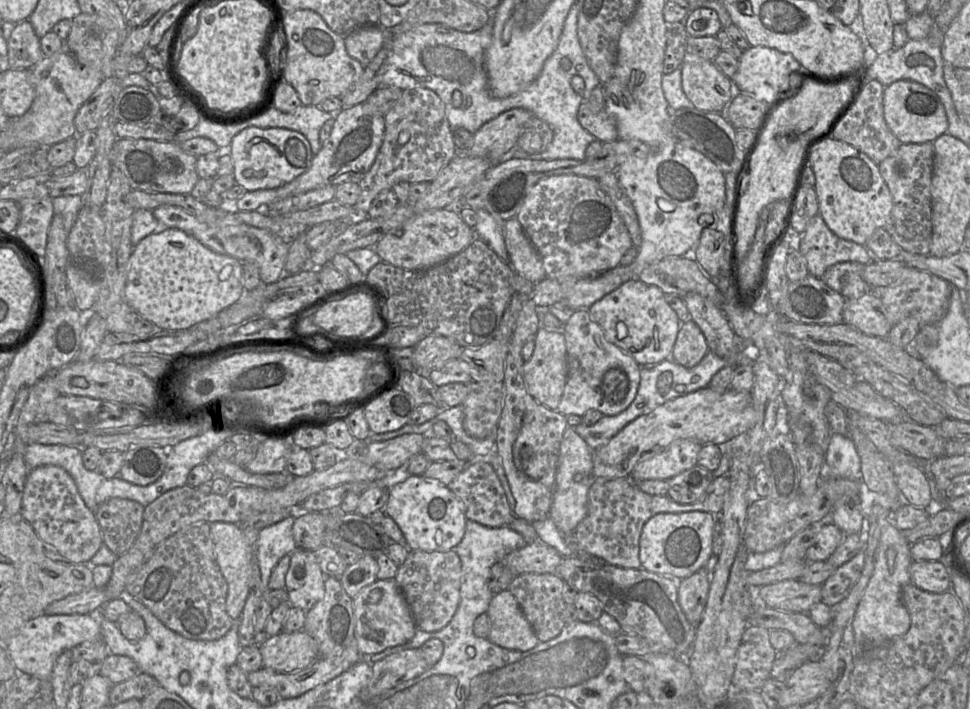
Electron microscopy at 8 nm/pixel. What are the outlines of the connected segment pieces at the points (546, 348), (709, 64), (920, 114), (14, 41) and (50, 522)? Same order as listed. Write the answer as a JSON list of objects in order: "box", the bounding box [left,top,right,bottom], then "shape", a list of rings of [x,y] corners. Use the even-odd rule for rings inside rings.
[{"box":[523,327,568,410],"shape":[[[540,327],[534,336],[535,346],[530,359],[524,362],[523,378],[529,394],[540,404],[556,410],[561,400],[568,376],[565,337],[561,332]]]},{"box":[681,52,735,113],"shape":[[[686,52],[681,65],[682,88],[694,107],[705,112],[721,113],[735,94],[733,81],[711,60]]]},{"box":[883,80,948,144],"shape":[[[898,80],[885,87],[883,94],[884,119],[902,144],[933,143],[945,134],[948,121],[939,97],[924,85],[910,80]]]},{"box":[7,20,43,69],"shape":[[[27,20],[16,23],[7,40],[8,66],[10,69],[32,69],[43,57],[40,38]]]},{"box":[19,466,103,563],"shape":[[[39,466],[28,472],[19,516],[33,527],[38,537],[54,549],[57,555],[68,558],[72,563],[89,563],[103,544],[95,513],[84,503],[73,478],[59,466]]]}]

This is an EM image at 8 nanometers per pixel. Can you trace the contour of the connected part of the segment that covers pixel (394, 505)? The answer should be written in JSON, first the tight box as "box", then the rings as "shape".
{"box":[384,473,467,552],"shape":[[[402,473],[393,479],[384,512],[402,531],[409,550],[447,552],[461,542],[465,533],[467,518],[463,502],[447,485],[424,475]]]}

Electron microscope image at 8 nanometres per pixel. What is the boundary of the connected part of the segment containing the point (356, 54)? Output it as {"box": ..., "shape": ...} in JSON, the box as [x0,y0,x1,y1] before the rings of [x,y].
{"box":[344,25,385,67],"shape":[[[367,25],[351,31],[344,39],[347,53],[366,67],[382,49],[385,29],[380,25]]]}

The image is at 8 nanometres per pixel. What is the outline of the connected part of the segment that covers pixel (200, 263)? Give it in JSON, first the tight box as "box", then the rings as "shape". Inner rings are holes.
{"box":[124,228,244,330],"shape":[[[166,228],[142,239],[128,260],[124,299],[131,310],[141,314],[162,330],[182,330],[211,319],[233,305],[244,293],[242,262],[234,257],[216,253],[190,234]]]}

